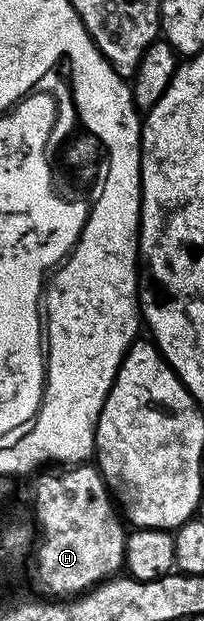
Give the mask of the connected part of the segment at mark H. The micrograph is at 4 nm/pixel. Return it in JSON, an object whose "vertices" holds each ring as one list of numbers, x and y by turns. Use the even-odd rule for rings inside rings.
{"vertices":[[74,465,63,471,66,471,63,475,44,476,34,487,34,515,38,518,36,527,40,532,36,543,38,560,34,563,34,579,46,597,77,597,117,576,123,570,126,558,128,531,122,528,123,520,116,510,115,500,102,472,94,465]]}

